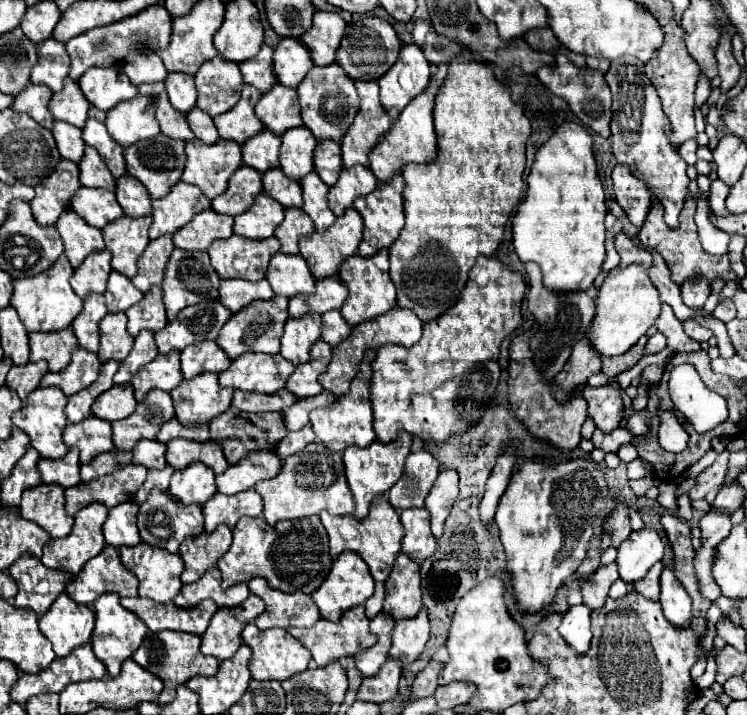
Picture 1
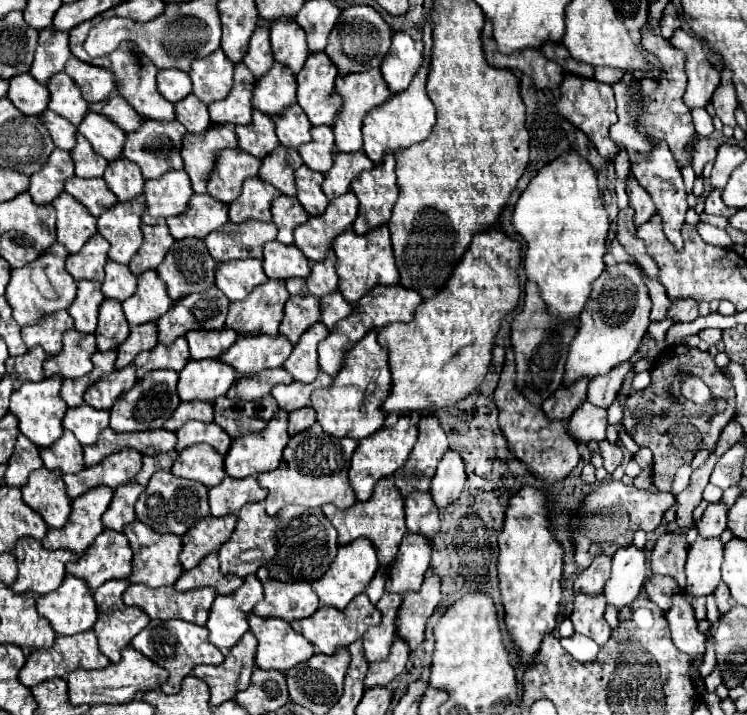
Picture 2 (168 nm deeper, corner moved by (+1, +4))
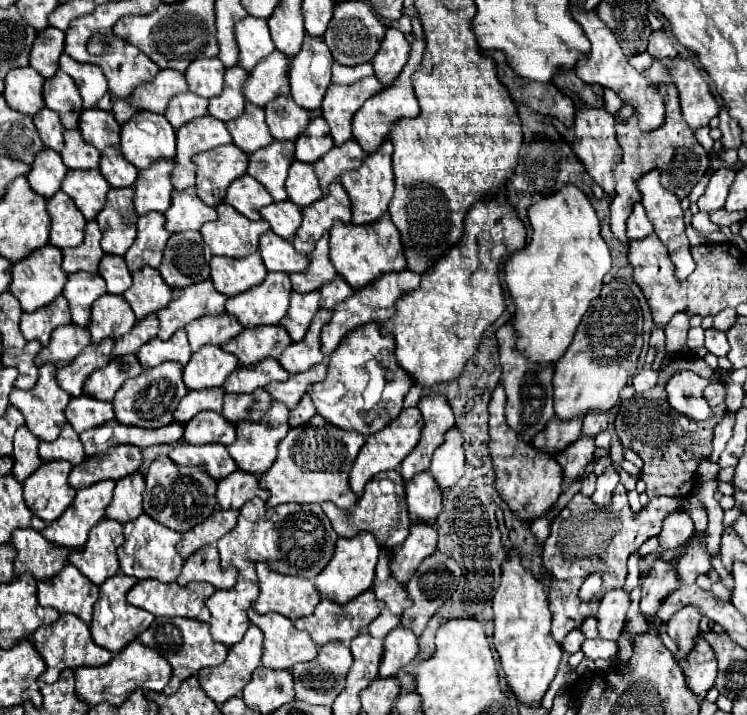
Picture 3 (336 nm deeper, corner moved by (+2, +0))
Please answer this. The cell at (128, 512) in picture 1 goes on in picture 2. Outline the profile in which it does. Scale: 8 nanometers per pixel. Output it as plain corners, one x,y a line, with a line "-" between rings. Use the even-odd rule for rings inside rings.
131,480
131,482
115,488
113,502
109,504
107,512
103,514
105,528
113,528
113,530
121,532
127,524
131,524
135,520
135,502
143,490
145,490
145,486
141,486
137,480

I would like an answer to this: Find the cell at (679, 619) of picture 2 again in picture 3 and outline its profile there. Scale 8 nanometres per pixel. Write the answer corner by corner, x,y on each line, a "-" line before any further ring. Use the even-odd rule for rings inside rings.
698,634
698,640
694,640
694,652
690,652
688,662
690,666
684,672
688,688
698,698
704,698
716,678
716,660
714,652
710,652
710,644
706,644
702,634

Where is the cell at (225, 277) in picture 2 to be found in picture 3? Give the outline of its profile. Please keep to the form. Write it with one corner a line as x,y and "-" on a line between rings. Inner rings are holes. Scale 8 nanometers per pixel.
254,252
254,256
244,256
242,260
226,260
226,256
214,256
210,268
214,288
228,298
262,284
268,274
258,252

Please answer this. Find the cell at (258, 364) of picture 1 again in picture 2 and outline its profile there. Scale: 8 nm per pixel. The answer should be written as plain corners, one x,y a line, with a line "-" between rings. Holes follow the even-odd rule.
239,336
219,358
239,374
251,376
267,368
279,368
289,358
293,344
285,336

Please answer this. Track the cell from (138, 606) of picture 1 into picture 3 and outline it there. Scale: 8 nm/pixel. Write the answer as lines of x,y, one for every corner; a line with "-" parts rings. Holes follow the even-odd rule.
140,580
130,588
126,598
128,598
128,604
144,608
154,616
184,616
184,618
194,618
194,620
200,620
200,622
208,622
210,612
206,608
206,600
214,592
216,592
216,588
208,582
190,582
186,586
178,586
176,582
162,584
158,580

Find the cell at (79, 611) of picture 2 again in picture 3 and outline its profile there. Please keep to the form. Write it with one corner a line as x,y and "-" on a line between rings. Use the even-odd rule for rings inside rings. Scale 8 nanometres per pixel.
66,566
52,580
38,584
38,602
60,614
74,614
86,624
92,622
92,606
98,598
98,586
90,584
74,566

